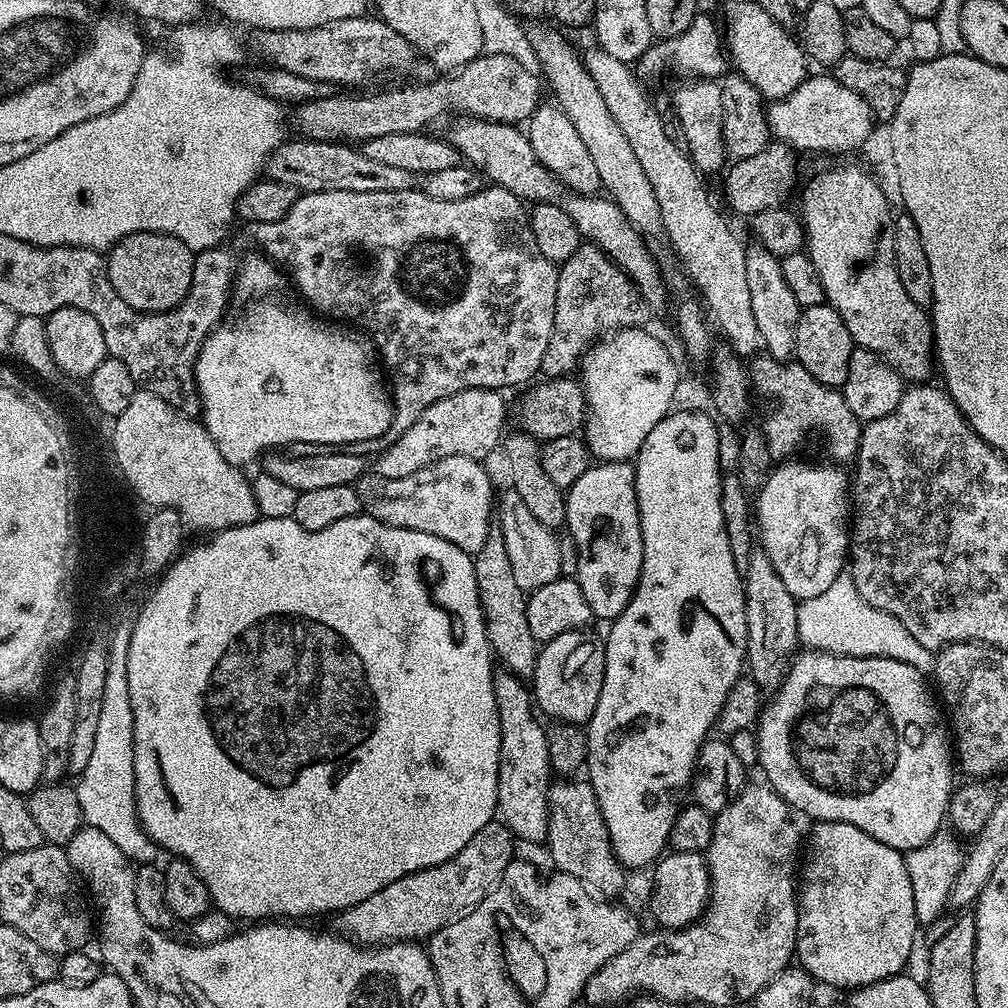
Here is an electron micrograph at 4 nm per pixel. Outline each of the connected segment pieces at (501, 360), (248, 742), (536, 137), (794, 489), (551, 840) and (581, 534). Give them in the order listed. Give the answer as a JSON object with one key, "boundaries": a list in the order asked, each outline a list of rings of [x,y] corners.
{"boundaries":[[[[485,186],[478,194],[470,194],[470,198],[458,198],[458,202],[438,202],[438,198],[430,198],[419,190],[411,192],[351,192],[350,190],[305,192],[297,195],[294,206],[290,206],[290,214],[286,214],[286,218],[269,224],[257,224],[251,232],[257,246],[260,247],[257,249],[263,255],[285,269],[292,268],[290,276],[294,281],[295,291],[299,295],[300,292],[304,295],[303,303],[309,309],[315,310],[321,317],[331,318],[336,322],[347,322],[363,330],[375,344],[379,359],[386,369],[387,379],[390,381],[390,395],[394,407],[392,427],[386,429],[380,436],[371,437],[370,444],[372,444],[373,453],[378,454],[386,450],[386,446],[390,446],[401,434],[410,430],[410,426],[422,414],[422,410],[426,410],[426,406],[434,406],[434,402],[442,402],[442,398],[450,398],[450,394],[458,394],[462,390],[471,388],[505,390],[504,388],[512,388],[515,384],[527,385],[533,379],[531,376],[540,372],[542,354],[546,354],[546,346],[550,342],[550,330],[554,330],[558,268],[544,257],[542,250],[538,250],[538,242],[534,242],[534,234],[528,225],[528,212],[525,205],[520,197],[510,190]]],[[[361,514],[361,515],[358,515],[358,516],[355,516],[355,517],[354,517],[354,518],[342,518],[342,522],[334,522],[334,526],[326,526],[326,530],[314,530],[314,531],[313,531],[313,532],[311,532],[311,531],[310,531],[310,530],[302,530],[302,526],[298,526],[298,522],[297,522],[297,521],[296,521],[296,520],[294,520],[294,519],[291,519],[291,518],[289,518],[289,519],[280,519],[280,520],[270,520],[270,519],[265,519],[265,518],[259,518],[259,519],[257,519],[257,520],[255,520],[255,521],[253,521],[253,523],[252,523],[252,524],[248,524],[248,525],[239,525],[239,526],[238,526],[238,527],[236,527],[236,528],[228,528],[228,529],[226,529],[226,530],[224,530],[224,531],[223,531],[223,532],[217,532],[217,533],[215,533],[215,535],[213,535],[213,536],[212,536],[212,537],[211,537],[211,538],[208,538],[208,539],[205,539],[205,540],[208,540],[208,541],[206,541],[206,542],[205,542],[205,544],[200,544],[200,545],[198,545],[198,546],[197,546],[197,548],[192,548],[192,549],[190,549],[190,550],[189,550],[189,552],[188,552],[188,553],[186,553],[186,552],[187,552],[187,551],[185,551],[185,552],[184,552],[184,553],[183,553],[183,554],[180,554],[180,555],[177,555],[177,557],[176,557],[176,559],[175,559],[175,560],[173,560],[173,561],[171,561],[171,563],[169,563],[169,565],[168,565],[168,567],[167,567],[167,569],[166,569],[166,571],[165,571],[165,572],[164,572],[164,573],[163,573],[163,575],[161,575],[161,576],[160,576],[160,577],[159,577],[159,580],[158,580],[158,583],[160,583],[160,585],[158,585],[158,586],[157,586],[157,588],[156,588],[156,589],[154,589],[154,590],[153,590],[153,592],[152,592],[152,597],[150,597],[150,598],[149,598],[149,600],[148,600],[148,601],[146,601],[146,602],[145,602],[145,604],[144,604],[144,608],[143,608],[143,607],[141,607],[141,608],[140,608],[140,609],[139,609],[139,611],[138,611],[138,614],[137,614],[137,624],[136,624],[136,625],[135,625],[135,626],[134,626],[134,634],[133,634],[133,635],[132,635],[132,637],[131,637],[131,638],[130,638],[130,654],[129,654],[129,655],[128,655],[128,657],[127,657],[127,658],[126,658],[126,678],[127,678],[127,679],[128,679],[128,681],[129,681],[129,682],[130,682],[130,710],[134,710],[134,786],[135,786],[135,787],[136,787],[136,813],[137,813],[137,814],[138,814],[138,818],[139,818],[139,819],[140,819],[140,825],[141,825],[141,826],[143,826],[143,827],[144,827],[144,832],[145,832],[145,833],[146,833],[146,835],[148,835],[148,837],[149,837],[149,838],[150,838],[150,839],[151,839],[151,840],[152,840],[152,841],[154,841],[154,842],[155,842],[155,843],[156,843],[156,846],[157,846],[157,849],[160,849],[160,850],[163,850],[163,851],[164,851],[164,848],[165,848],[165,850],[166,850],[166,851],[168,851],[168,852],[172,852],[172,853],[168,853],[168,854],[171,854],[171,855],[172,855],[172,856],[173,856],[173,857],[176,857],[176,858],[179,858],[179,859],[182,859],[182,860],[185,860],[185,861],[186,861],[186,862],[190,862],[190,866],[194,866],[194,870],[195,870],[195,871],[196,871],[196,873],[197,873],[197,874],[198,874],[198,878],[202,878],[202,882],[203,882],[203,883],[204,883],[204,885],[205,885],[205,886],[206,886],[206,890],[207,890],[207,891],[208,891],[208,893],[209,893],[209,894],[210,894],[210,898],[211,898],[211,899],[212,899],[212,902],[213,902],[213,905],[214,905],[214,908],[215,908],[215,911],[217,911],[217,912],[222,912],[222,913],[224,913],[224,915],[225,915],[225,916],[227,916],[227,917],[229,917],[229,918],[231,918],[231,919],[232,919],[232,920],[233,920],[233,921],[236,921],[236,922],[239,922],[239,920],[248,920],[248,921],[244,921],[244,922],[264,922],[264,921],[267,921],[267,920],[268,920],[268,919],[269,919],[269,918],[292,918],[292,917],[288,917],[288,916],[316,916],[316,915],[318,915],[318,914],[319,914],[319,912],[332,912],[332,913],[331,913],[331,914],[339,914],[339,913],[341,913],[341,912],[343,912],[343,911],[344,911],[344,909],[346,909],[346,908],[352,908],[352,907],[353,907],[353,906],[355,906],[355,905],[356,905],[356,904],[357,904],[357,903],[358,903],[358,902],[366,902],[366,898],[370,898],[370,894],[378,894],[378,890],[382,890],[382,889],[383,889],[383,888],[385,888],[385,887],[386,887],[386,886],[390,886],[390,882],[394,882],[394,881],[395,881],[395,880],[397,880],[397,879],[398,879],[398,878],[402,878],[402,877],[403,877],[403,876],[405,876],[405,875],[406,875],[406,874],[410,874],[410,873],[411,873],[411,872],[417,872],[417,871],[418,871],[418,870],[426,870],[426,869],[427,869],[427,868],[433,868],[433,867],[434,867],[434,866],[438,866],[438,865],[439,865],[439,864],[441,864],[441,863],[442,863],[442,862],[446,862],[446,861],[447,861],[447,860],[449,860],[449,859],[450,859],[450,858],[454,858],[454,857],[455,857],[455,856],[456,856],[456,855],[457,855],[457,854],[458,854],[458,850],[462,850],[462,846],[466,846],[466,842],[470,842],[470,838],[474,838],[474,834],[478,834],[478,830],[482,830],[482,826],[486,826],[486,825],[487,825],[487,824],[491,824],[491,823],[493,823],[493,820],[494,820],[494,817],[495,817],[495,816],[496,816],[496,815],[497,815],[497,812],[498,812],[498,809],[497,809],[497,807],[496,807],[496,803],[497,803],[497,802],[498,802],[498,766],[499,766],[499,765],[500,765],[500,743],[501,743],[501,742],[502,742],[502,734],[501,734],[501,733],[500,733],[500,719],[499,719],[499,718],[498,718],[498,706],[497,706],[497,705],[496,705],[496,699],[495,699],[495,698],[494,698],[494,682],[493,682],[493,681],[492,681],[492,678],[493,678],[493,675],[494,675],[494,667],[493,667],[493,668],[492,668],[492,664],[493,664],[493,665],[494,665],[494,653],[493,653],[493,650],[492,650],[492,647],[490,647],[490,645],[488,645],[488,635],[487,635],[487,634],[486,634],[486,626],[485,626],[485,625],[484,625],[484,611],[483,611],[483,610],[482,610],[482,606],[481,606],[481,605],[480,605],[480,599],[479,599],[479,598],[478,598],[478,582],[477,582],[477,581],[476,581],[476,579],[475,579],[475,578],[474,578],[474,566],[473,566],[473,565],[472,565],[472,561],[473,561],[473,557],[472,557],[472,556],[471,556],[471,555],[469,555],[469,553],[466,553],[466,552],[463,552],[463,551],[462,551],[462,550],[458,550],[458,546],[454,546],[454,542],[446,542],[446,538],[438,538],[438,537],[437,537],[437,536],[435,536],[435,535],[434,535],[434,534],[422,534],[422,533],[421,533],[421,532],[419,532],[419,531],[418,531],[418,530],[406,530],[406,529],[405,529],[405,528],[399,528],[399,527],[398,527],[398,526],[386,526],[386,522],[378,522],[378,518],[374,518],[374,517],[373,517],[373,516],[370,516],[370,515],[367,515],[367,514]]],[[[544,102],[537,107],[526,121],[526,135],[542,166],[551,176],[555,176],[569,193],[596,194],[601,191],[594,158],[590,158],[582,138],[578,138],[578,130],[574,130],[574,122],[570,122],[570,118],[566,118],[564,111],[557,108],[555,103]]],[[[789,459],[769,471],[758,489],[760,497],[754,500],[754,524],[758,529],[759,547],[770,558],[774,570],[778,570],[778,578],[782,578],[786,590],[797,601],[802,601],[822,594],[845,571],[850,556],[850,484],[844,481],[835,463],[803,464],[796,459]]],[[[560,778],[549,787],[546,847],[559,871],[578,878],[601,897],[619,897],[616,895],[624,888],[626,869],[614,854],[598,798],[587,779]]],[[[623,460],[596,462],[566,490],[566,532],[578,546],[578,574],[575,579],[582,586],[582,594],[597,621],[615,620],[630,602],[642,574],[644,543],[640,511],[636,497],[636,469]]]]}

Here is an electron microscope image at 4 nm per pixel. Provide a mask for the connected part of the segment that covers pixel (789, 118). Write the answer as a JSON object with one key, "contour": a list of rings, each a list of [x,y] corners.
{"contour":[[[809,75],[806,80],[784,100],[774,100],[767,105],[768,131],[773,137],[779,132],[865,132],[873,135],[874,117],[866,98],[842,86],[835,75]]]}

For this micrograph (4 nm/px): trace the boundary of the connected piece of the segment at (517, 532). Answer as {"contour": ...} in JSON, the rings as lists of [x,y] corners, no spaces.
{"contour":[[[508,490],[498,500],[498,530],[502,534],[502,542],[506,542],[506,555],[510,558],[514,578],[525,594],[531,594],[548,582],[561,579],[558,566],[558,546],[560,541],[557,533],[551,528],[542,526],[534,514],[530,514],[526,502],[514,490]]]}

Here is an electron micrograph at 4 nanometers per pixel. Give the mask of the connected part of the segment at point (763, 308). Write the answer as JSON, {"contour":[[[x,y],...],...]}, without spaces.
{"contour":[[[759,246],[746,251],[746,283],[750,289],[750,310],[754,310],[754,322],[758,322],[758,334],[763,351],[773,360],[787,361],[796,351],[794,334],[801,314],[801,306],[794,298],[786,280],[782,278],[780,260]]]}

